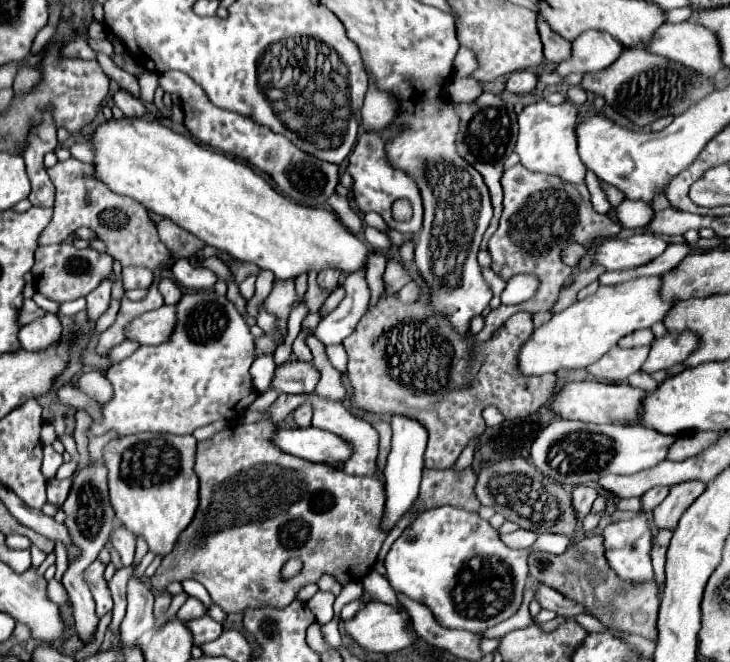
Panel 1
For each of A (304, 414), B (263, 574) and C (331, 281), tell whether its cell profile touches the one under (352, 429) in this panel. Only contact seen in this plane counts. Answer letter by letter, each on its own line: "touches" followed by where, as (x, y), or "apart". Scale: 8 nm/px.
A: touches (312, 412)
B: touches (362, 475)
C: apart

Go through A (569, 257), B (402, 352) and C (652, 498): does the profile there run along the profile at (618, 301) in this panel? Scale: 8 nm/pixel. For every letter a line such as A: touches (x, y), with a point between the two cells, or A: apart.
A: apart
B: touches (517, 361)
C: apart

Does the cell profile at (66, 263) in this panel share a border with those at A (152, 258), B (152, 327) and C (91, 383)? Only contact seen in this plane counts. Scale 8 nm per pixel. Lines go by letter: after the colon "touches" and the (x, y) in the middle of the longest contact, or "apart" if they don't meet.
A: touches (53, 244)
B: apart
C: apart

